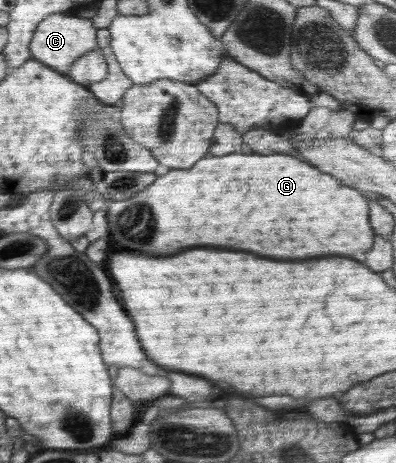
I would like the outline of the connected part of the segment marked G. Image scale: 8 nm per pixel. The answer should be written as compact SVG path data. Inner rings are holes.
M228 153L224 156L203 156L195 165L189 169L169 170L165 175L156 176L155 181L148 185L141 192L133 197L123 201L111 200L108 206L107 221L108 235L111 241L115 241L121 249L125 251L139 251L139 253L147 253L147 255L173 255L179 253L187 247L229 247L229 249L237 249L237 251L259 251L263 253L263 257L281 257L281 259L307 259L307 257L325 257L325 255L355 255L357 251L369 251L373 245L373 229L369 225L369 207L365 197L357 191L351 189L347 185L339 185L337 177L331 177L327 173L321 173L314 165L301 160L299 157L293 157L289 154L274 153L261 155L256 153ZM245 223L251 223L251 231L245 229Z

